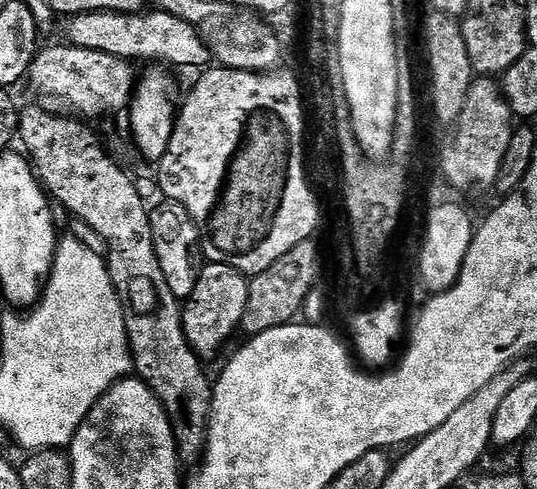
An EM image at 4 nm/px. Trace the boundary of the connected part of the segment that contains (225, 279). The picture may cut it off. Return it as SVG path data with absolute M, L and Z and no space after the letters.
M211 261L203 264L202 274L196 283L196 291L185 298L182 305L182 326L188 343L203 359L214 357L226 345L226 340L239 332L244 319L244 307L248 307L250 281L247 274L224 263Z

